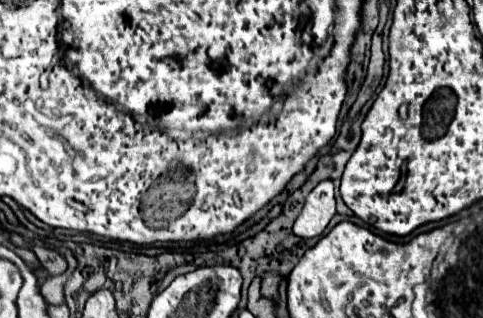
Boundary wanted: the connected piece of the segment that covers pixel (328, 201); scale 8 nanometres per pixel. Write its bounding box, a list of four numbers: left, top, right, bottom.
[292,180,336,238]

